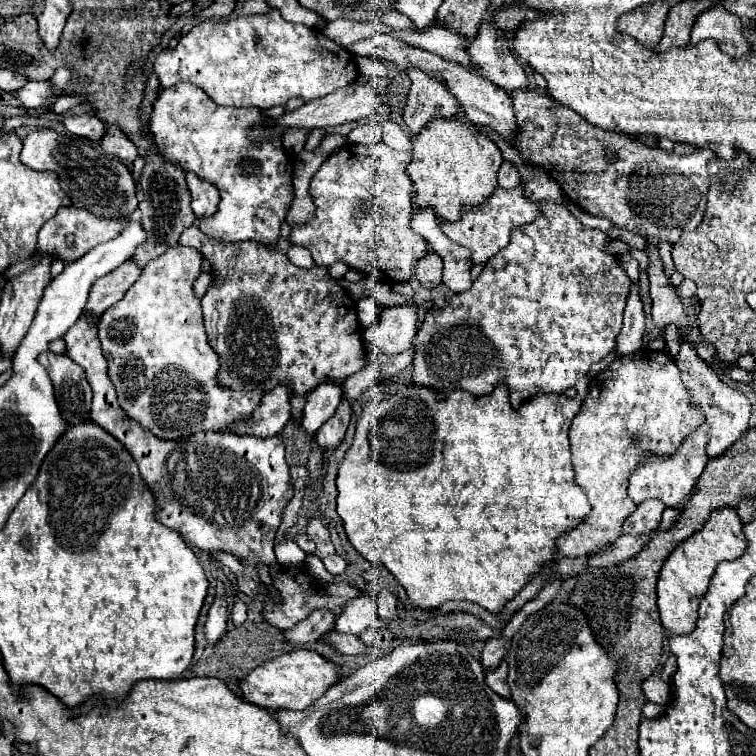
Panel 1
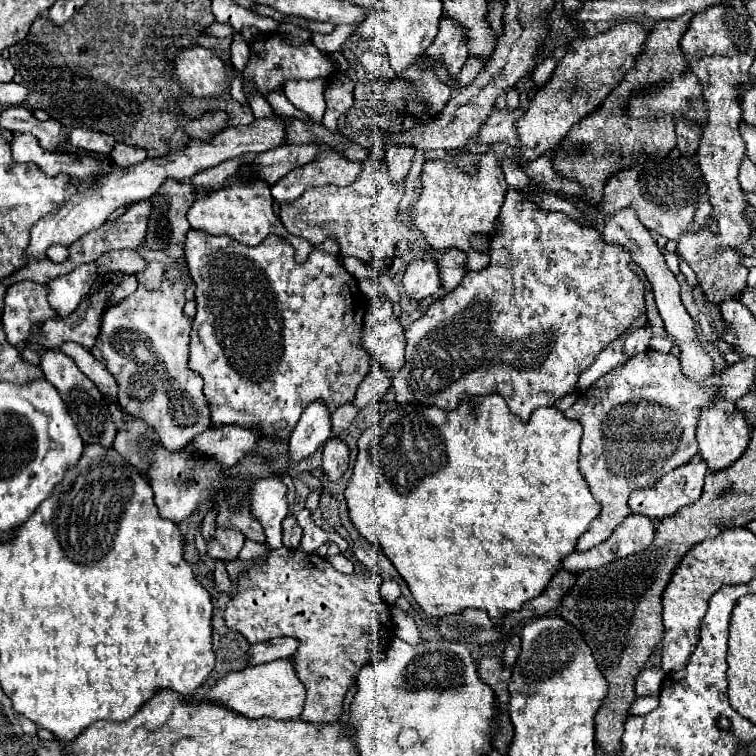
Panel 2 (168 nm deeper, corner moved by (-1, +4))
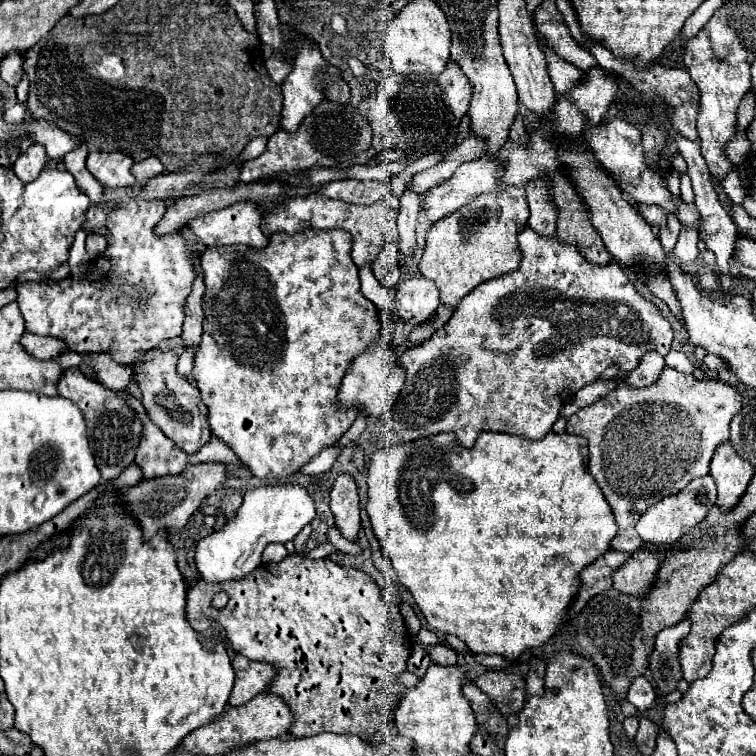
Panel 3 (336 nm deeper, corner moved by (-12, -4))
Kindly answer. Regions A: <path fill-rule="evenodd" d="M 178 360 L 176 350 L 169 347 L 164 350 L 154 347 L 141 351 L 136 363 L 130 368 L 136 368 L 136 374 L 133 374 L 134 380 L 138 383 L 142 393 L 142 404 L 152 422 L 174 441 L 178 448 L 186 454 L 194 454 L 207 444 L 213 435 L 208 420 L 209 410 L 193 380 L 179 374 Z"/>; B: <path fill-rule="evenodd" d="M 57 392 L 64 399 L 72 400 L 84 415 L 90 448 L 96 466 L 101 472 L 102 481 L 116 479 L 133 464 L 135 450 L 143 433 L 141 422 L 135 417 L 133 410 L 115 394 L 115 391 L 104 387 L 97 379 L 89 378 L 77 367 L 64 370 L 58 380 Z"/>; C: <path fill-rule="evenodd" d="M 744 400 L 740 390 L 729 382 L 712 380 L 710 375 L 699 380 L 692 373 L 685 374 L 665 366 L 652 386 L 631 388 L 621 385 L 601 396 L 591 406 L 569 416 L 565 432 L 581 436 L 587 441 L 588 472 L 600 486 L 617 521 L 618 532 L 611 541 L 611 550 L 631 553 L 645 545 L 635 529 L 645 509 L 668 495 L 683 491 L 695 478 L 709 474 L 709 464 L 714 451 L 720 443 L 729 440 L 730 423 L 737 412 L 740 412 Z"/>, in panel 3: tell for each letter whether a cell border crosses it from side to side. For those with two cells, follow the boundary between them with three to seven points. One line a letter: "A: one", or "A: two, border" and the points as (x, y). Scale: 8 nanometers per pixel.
A: one
B: one
C: one

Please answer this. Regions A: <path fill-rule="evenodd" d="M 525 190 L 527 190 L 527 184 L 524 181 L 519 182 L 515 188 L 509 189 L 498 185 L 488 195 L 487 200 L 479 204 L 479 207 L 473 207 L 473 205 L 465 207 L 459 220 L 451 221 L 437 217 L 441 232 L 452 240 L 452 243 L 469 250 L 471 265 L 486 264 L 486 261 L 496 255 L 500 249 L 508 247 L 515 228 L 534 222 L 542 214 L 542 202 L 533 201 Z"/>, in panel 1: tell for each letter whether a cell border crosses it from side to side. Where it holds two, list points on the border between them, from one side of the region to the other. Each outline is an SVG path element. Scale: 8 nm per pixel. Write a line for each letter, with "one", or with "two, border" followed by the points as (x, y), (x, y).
A: one

